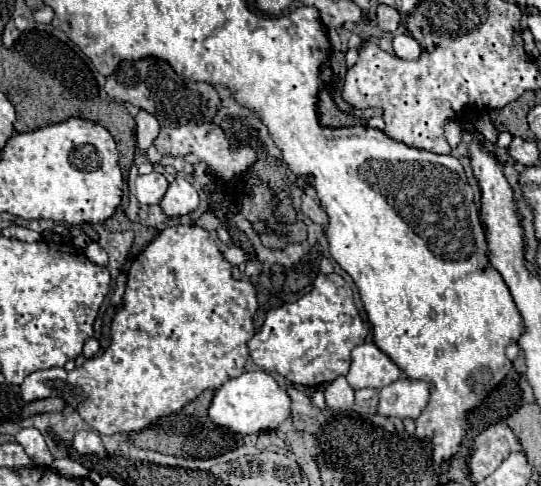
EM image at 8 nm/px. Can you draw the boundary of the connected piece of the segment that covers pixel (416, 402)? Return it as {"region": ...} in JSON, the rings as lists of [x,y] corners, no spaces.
{"region":[[[399,379],[381,389],[379,413],[387,417],[417,419],[429,401],[429,385],[415,379]]]}

